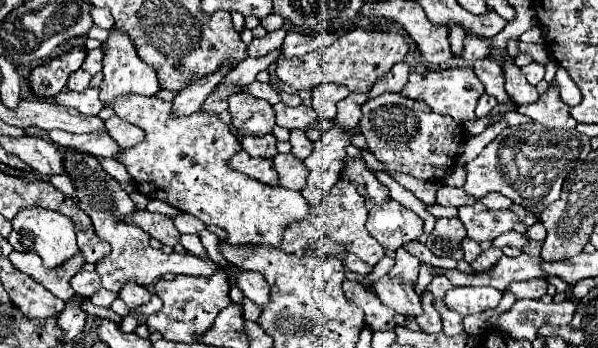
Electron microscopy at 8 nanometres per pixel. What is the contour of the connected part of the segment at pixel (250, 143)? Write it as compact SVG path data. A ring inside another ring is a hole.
M248 135L242 139L242 149L252 157L262 157L262 159L274 159L274 155L278 153L274 135L262 135L262 137Z

